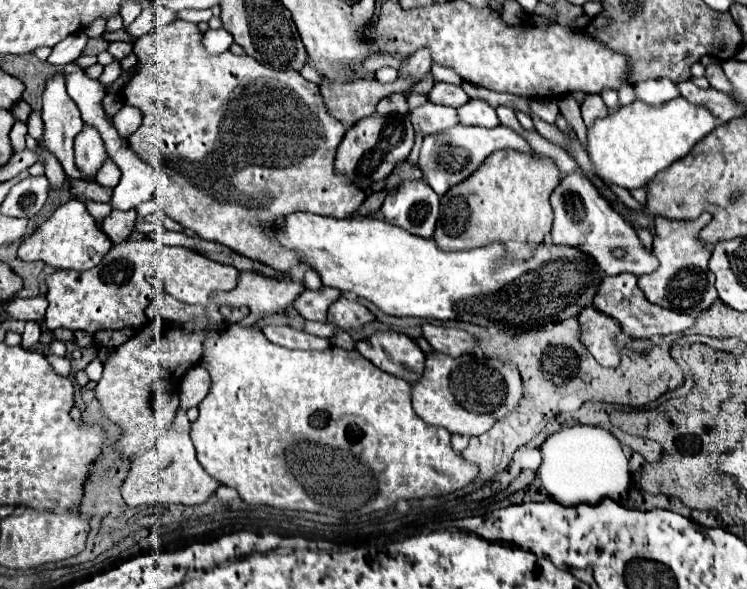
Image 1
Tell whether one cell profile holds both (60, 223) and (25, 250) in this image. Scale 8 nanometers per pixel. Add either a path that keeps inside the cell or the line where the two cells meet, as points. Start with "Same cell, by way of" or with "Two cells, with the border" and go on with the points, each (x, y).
Same cell, by way of (27, 248)

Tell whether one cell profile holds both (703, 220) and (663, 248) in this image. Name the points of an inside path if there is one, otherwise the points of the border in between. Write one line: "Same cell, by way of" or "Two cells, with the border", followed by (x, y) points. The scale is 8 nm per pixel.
Same cell, by way of (681, 232)

